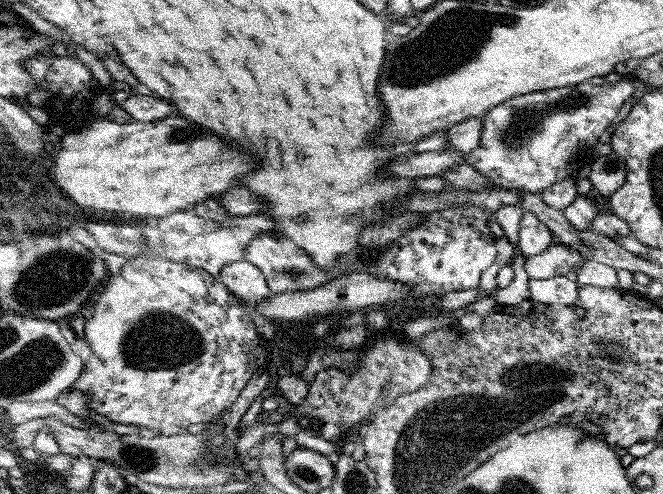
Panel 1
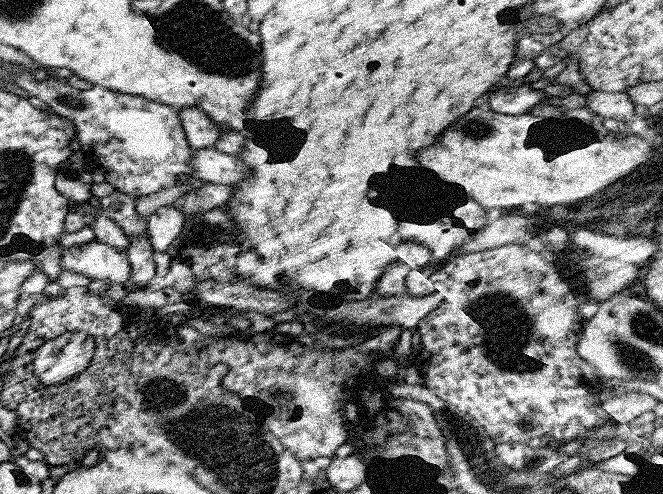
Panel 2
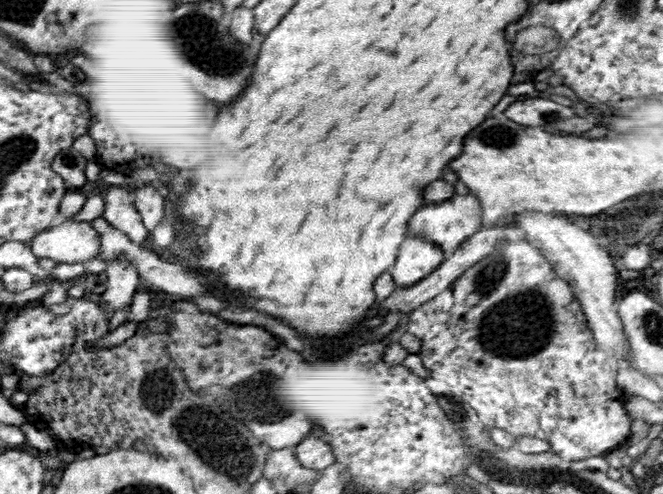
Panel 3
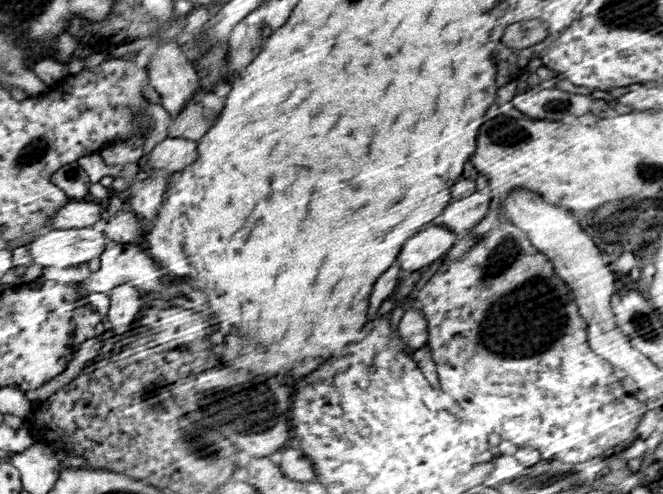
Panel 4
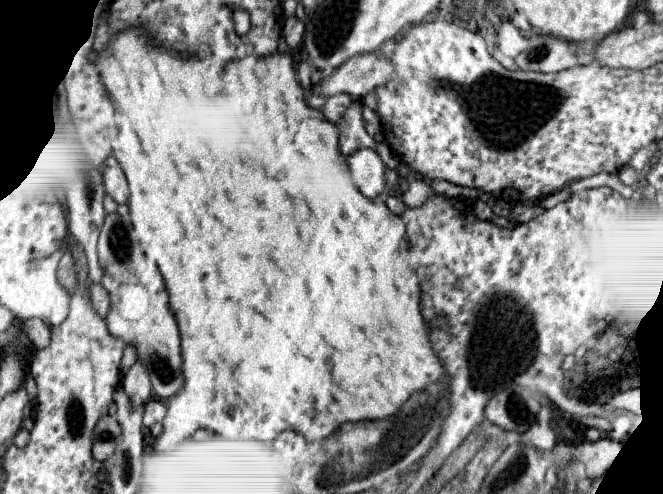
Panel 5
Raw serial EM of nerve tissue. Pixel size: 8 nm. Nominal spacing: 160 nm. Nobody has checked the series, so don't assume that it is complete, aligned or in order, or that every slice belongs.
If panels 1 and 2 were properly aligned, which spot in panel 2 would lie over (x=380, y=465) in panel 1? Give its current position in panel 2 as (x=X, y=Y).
(x=291, y=465)

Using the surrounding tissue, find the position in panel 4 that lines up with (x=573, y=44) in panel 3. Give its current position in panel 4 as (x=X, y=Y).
(x=573, y=37)

